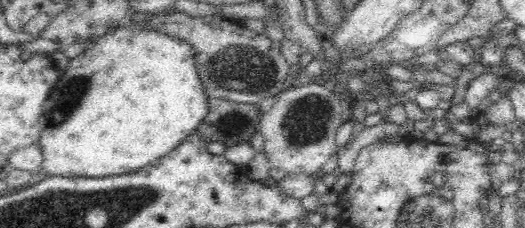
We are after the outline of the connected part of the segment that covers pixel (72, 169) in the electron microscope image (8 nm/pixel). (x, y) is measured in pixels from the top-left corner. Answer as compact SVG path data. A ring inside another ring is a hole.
M143 21L130 23L115 23L103 36L93 38L89 47L79 53L76 58L70 60L61 78L57 80L49 98L43 103L39 124L41 126L40 140L43 153L41 171L51 176L115 176L135 172L137 168L147 166L149 162L155 162L168 152L171 152L178 144L181 144L196 128L206 119L209 112L209 96L206 95L202 85L199 69L197 69L197 56L189 42L185 42L176 36L169 36Z

